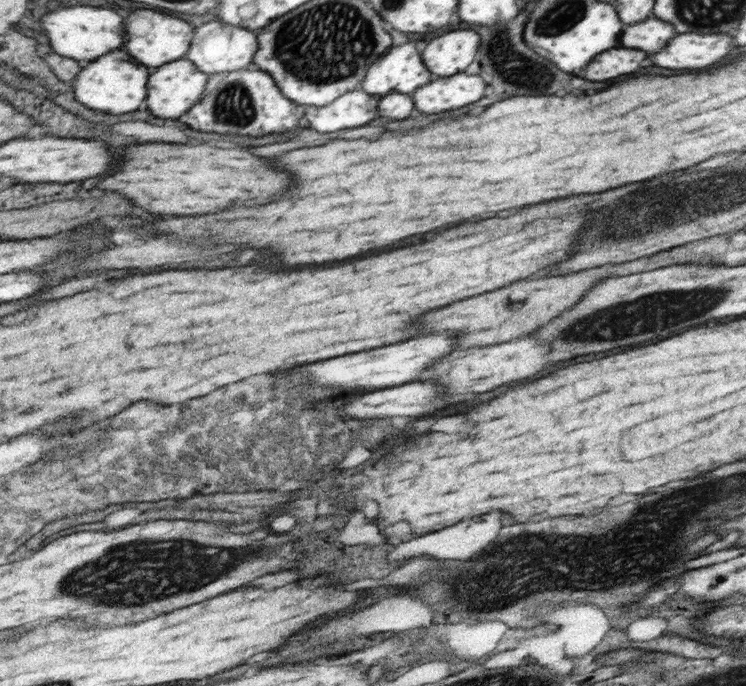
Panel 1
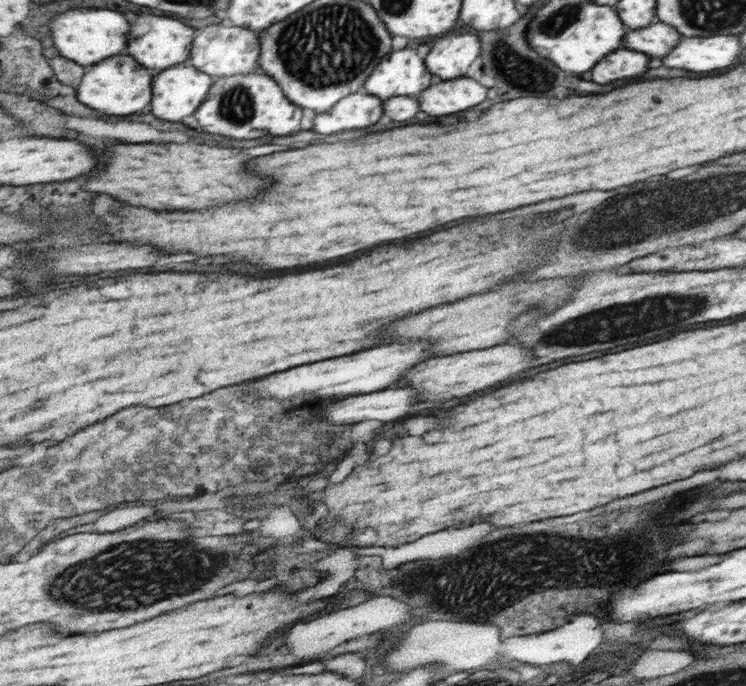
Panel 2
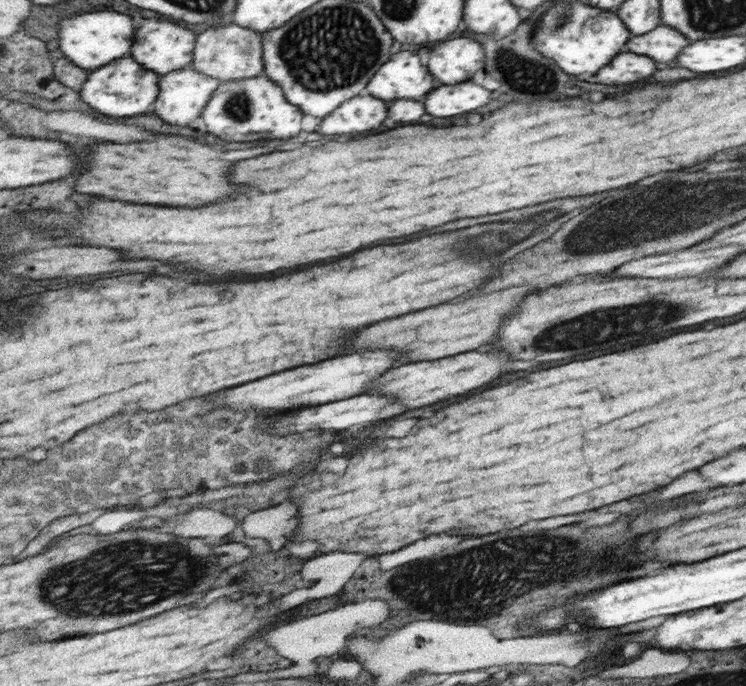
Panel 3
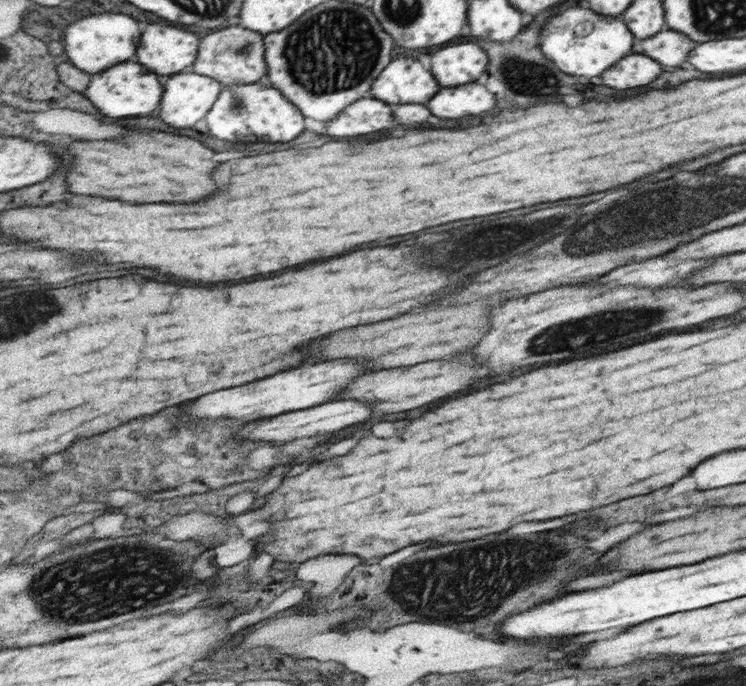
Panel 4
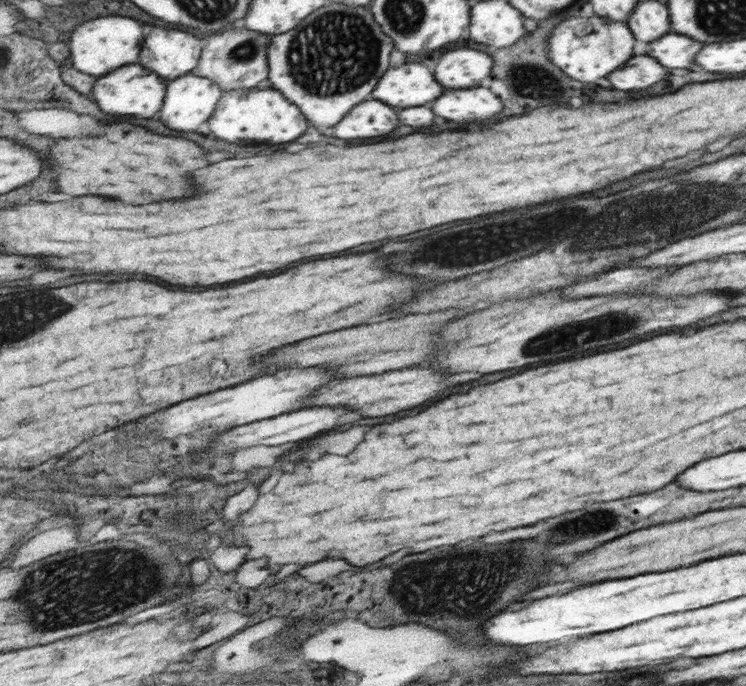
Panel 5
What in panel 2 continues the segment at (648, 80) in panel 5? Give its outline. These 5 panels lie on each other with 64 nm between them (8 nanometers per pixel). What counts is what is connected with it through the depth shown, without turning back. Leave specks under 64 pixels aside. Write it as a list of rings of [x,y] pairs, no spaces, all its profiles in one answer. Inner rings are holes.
[[[618,50],[614,52],[614,56],[602,60],[602,64],[594,68],[594,72],[590,72],[590,80],[598,84],[610,84],[614,80],[638,78],[638,72],[640,76],[648,72],[648,62],[650,60],[646,54],[632,50]]]

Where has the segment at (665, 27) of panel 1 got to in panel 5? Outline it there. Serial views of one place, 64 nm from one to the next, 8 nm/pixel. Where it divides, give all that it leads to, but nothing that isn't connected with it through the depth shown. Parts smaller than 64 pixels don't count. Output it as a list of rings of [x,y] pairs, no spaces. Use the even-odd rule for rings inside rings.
[[[673,31],[662,36],[662,40],[647,43],[646,54],[654,56],[656,60],[662,60],[666,68],[690,68],[698,50],[702,50],[705,44]]]

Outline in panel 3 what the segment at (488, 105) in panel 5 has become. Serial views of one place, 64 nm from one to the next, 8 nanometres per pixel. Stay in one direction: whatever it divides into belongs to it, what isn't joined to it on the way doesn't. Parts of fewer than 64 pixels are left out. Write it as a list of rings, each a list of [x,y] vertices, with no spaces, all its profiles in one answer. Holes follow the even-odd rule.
[[[460,82],[458,84],[446,84],[430,92],[424,106],[430,116],[456,116],[464,112],[472,112],[480,106],[486,106],[490,102],[490,90],[478,86],[478,82]]]

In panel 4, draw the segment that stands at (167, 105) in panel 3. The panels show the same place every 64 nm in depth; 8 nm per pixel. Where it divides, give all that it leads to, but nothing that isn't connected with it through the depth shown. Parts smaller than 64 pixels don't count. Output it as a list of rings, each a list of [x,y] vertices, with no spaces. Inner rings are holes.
[[[192,70],[172,76],[160,116],[176,128],[192,128],[210,114],[225,89],[220,80]]]

